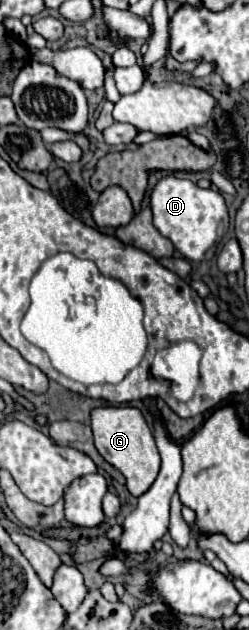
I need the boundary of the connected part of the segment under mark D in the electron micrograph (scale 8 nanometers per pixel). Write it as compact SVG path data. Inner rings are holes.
M165 176L153 186L149 206L153 212L153 226L173 242L177 252L195 262L203 260L205 252L215 246L219 240L217 230L221 230L221 224L227 220L227 206L219 190L199 188L195 182L177 176Z

